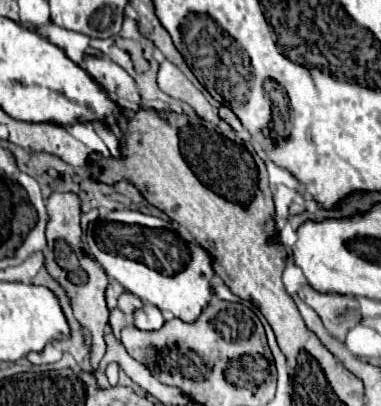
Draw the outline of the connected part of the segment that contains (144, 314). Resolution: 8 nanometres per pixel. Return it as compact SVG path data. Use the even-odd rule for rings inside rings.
M144 303L144 307L134 311L132 317L134 317L134 325L138 329L144 329L144 331L154 331L154 329L160 329L164 325L164 317L162 317L160 309L150 305L150 303Z

